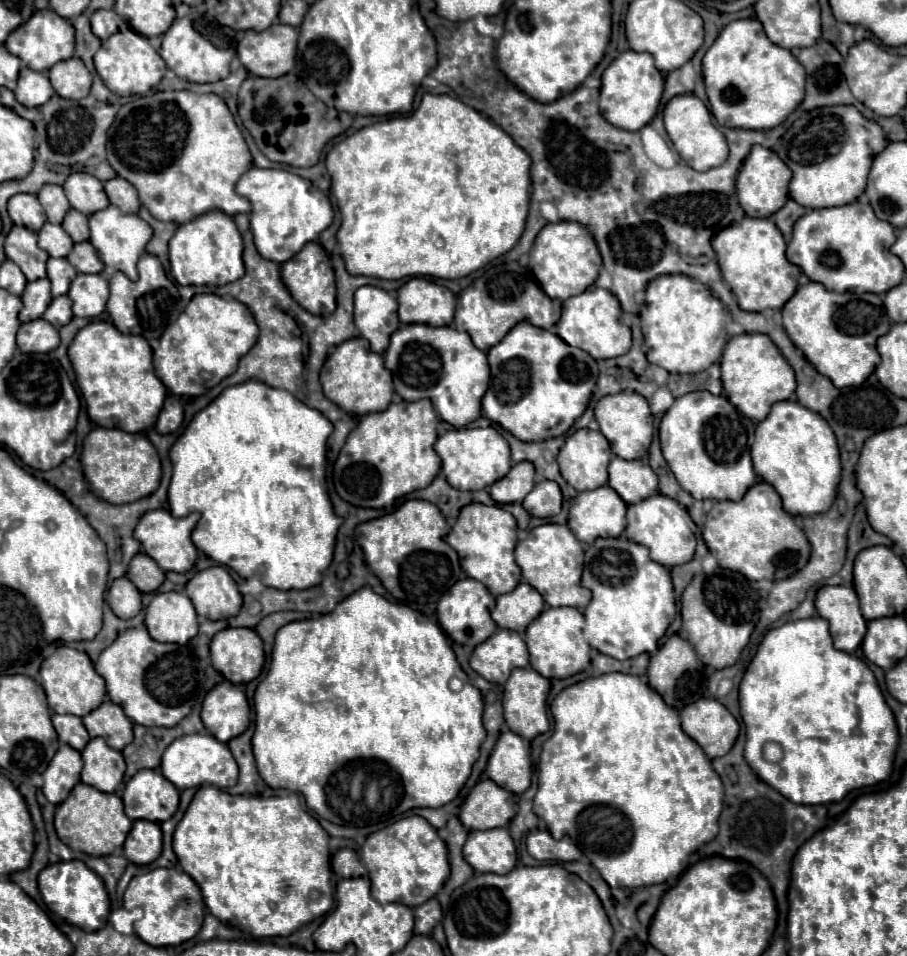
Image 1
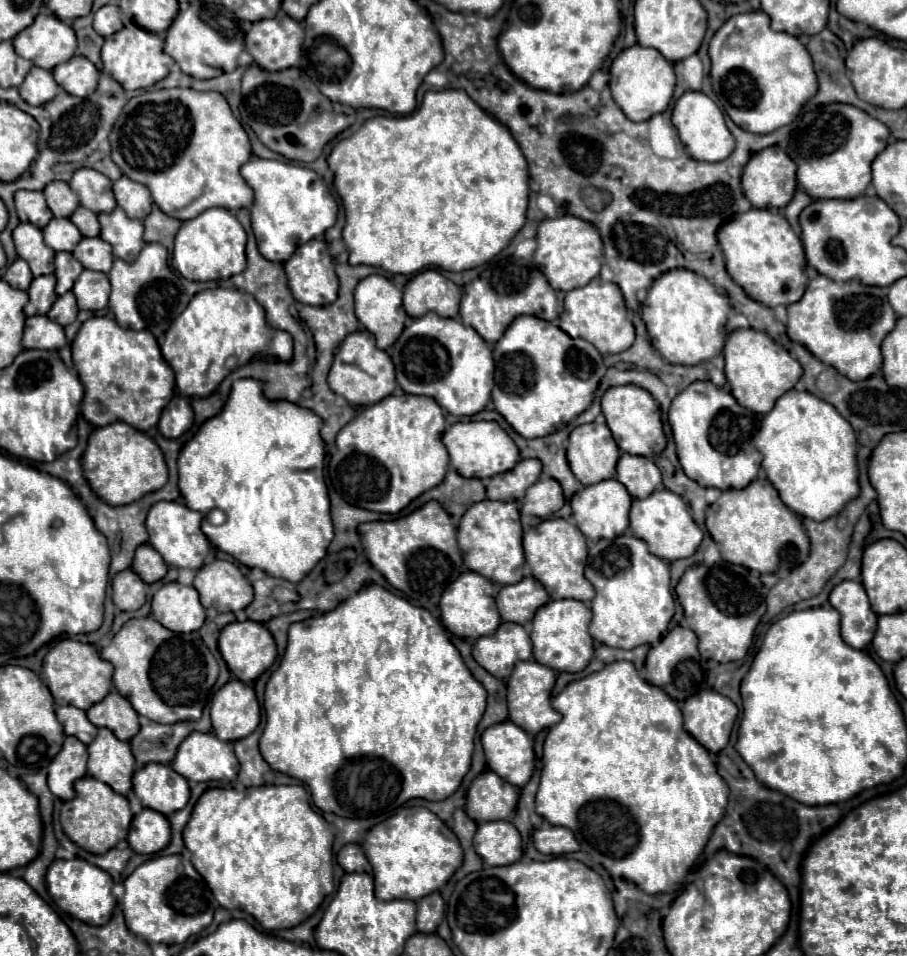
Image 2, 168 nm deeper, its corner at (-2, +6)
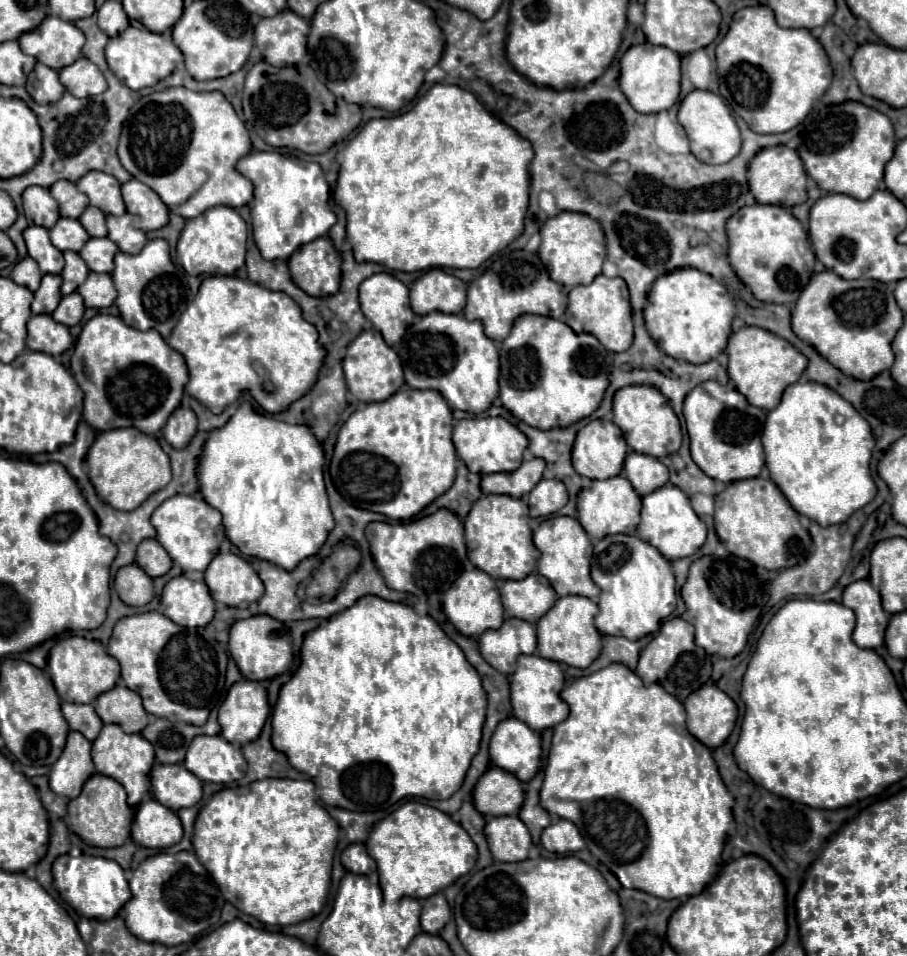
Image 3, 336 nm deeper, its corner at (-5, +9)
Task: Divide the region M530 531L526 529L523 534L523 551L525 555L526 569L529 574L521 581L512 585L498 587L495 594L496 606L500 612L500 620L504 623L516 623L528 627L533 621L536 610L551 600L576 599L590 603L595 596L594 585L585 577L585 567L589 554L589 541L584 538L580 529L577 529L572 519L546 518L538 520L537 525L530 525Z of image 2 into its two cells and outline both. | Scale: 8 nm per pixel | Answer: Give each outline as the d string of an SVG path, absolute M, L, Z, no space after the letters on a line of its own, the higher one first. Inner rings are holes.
M546 518L538 520L537 525L530 525L530 531L526 529L523 534L523 551L525 564L528 573L535 577L540 584L547 590L551 600L576 599L590 603L595 596L594 585L585 577L585 567L589 554L589 541L584 538L580 529L577 529L572 519L565 518Z
M530 574L517 583L498 587L495 600L501 622L524 627L531 624L537 609L551 601L544 586Z

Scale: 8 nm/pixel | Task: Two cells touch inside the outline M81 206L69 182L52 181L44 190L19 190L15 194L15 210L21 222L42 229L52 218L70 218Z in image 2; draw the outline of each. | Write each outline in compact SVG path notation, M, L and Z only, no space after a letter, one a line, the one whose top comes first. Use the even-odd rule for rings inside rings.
M52 181L43 190L48 208L53 218L70 218L76 208L81 206L79 197L70 188L69 182Z
M19 190L15 194L15 210L21 222L36 225L42 229L53 218L43 190Z

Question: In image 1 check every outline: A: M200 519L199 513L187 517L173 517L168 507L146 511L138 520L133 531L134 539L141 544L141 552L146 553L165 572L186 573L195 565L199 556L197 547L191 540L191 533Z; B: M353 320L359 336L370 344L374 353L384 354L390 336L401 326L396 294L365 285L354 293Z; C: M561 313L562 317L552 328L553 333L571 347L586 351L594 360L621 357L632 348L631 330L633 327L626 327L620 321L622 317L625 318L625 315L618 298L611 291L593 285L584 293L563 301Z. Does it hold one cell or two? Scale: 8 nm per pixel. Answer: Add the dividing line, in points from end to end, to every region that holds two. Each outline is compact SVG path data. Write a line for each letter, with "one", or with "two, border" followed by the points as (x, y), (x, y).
A: one
B: one
C: one

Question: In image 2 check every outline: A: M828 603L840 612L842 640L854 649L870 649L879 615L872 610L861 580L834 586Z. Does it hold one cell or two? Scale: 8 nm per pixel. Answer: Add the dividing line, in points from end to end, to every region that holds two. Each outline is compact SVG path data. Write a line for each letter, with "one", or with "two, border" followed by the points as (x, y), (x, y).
A: one

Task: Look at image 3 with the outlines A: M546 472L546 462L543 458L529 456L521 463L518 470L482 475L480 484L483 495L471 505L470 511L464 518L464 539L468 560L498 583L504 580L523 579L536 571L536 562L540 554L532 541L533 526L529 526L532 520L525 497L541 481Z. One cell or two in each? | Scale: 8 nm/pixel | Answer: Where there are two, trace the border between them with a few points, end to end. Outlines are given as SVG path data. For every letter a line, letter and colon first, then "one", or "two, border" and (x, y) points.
A: two, border (483, 495), (494, 493), (524, 498)

